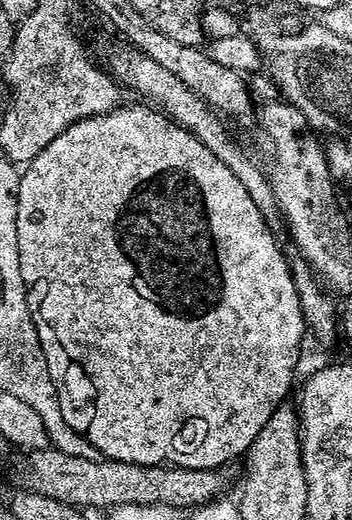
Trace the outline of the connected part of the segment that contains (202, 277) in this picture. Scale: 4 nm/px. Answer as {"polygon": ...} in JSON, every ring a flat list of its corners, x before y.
{"polygon":[[145,104,146,106,124,105,112,109,110,113,100,113,67,127,67,131,63,131,63,135,51,139,51,143,47,143,47,147,43,147,43,151,39,151,39,155,35,155,35,159,24,166,17,192,17,242,19,243,19,275,23,275,25,302,30,313,35,315,36,320,44,328,46,325,53,332,53,337,57,340,58,347,61,348,58,350,64,356,69,357,93,382,94,390,97,392,97,409,88,418,87,436,102,458,123,463,135,463,136,465,170,464,178,465,184,469,220,470,225,467,221,465,247,453,252,441,263,429,263,425,288,398,285,396,288,395,289,388,293,385,293,376,297,373,297,360,301,357,301,336,306,336,307,330,299,307,299,295,295,291,293,273,289,269,290,258,285,257,284,251,277,246,278,238,267,227,263,215,259,215,259,207,255,207,255,202,251,200,251,195,247,195,243,183,239,183,239,179,235,179,235,175,231,175,231,171,227,167,223,167,223,163,219,163,219,159,215,159,215,155,211,155,211,151,207,151,207,147,203,147,203,143,199,143,195,134,177,124,172,117,165,116,160,108,150,107,148,104]]}

